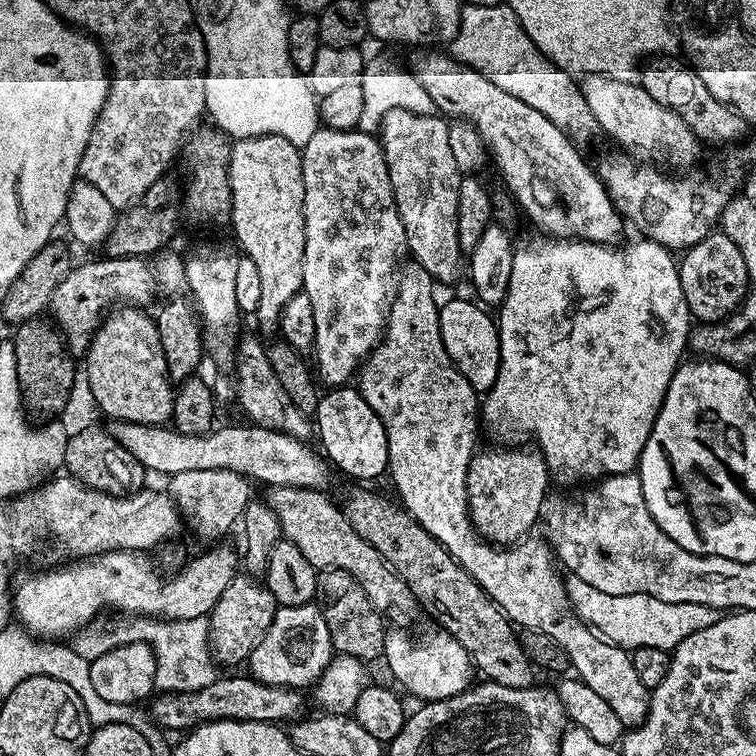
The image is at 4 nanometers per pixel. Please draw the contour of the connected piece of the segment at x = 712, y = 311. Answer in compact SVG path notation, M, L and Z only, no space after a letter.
M713 231L679 257L678 267L688 309L700 322L719 322L732 315L750 291L742 250L723 231Z

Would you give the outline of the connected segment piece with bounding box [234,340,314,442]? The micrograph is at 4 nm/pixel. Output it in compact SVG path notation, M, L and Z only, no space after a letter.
M244 340L238 344L238 351L234 356L236 370L236 380L234 379L235 393L240 398L240 404L244 407L244 412L249 416L253 425L261 428L273 428L275 432L285 432L287 436L293 436L305 442L311 441L314 436L314 424L309 413L298 410L294 402L290 402L290 394L286 394L286 389L282 387L282 382L278 382L278 377L274 375L274 369L270 367L270 358L262 343L255 344L252 340Z

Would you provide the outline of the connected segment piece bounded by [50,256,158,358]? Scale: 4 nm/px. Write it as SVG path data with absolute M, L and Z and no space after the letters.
M139 256L99 259L88 260L85 264L77 263L58 282L52 294L51 319L59 328L68 351L76 358L87 356L92 336L113 305L123 302L128 306L148 306L152 295L158 292L156 273L147 259Z

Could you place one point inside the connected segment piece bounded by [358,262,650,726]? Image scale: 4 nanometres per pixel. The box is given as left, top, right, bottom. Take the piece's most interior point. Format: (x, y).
(429, 412)

